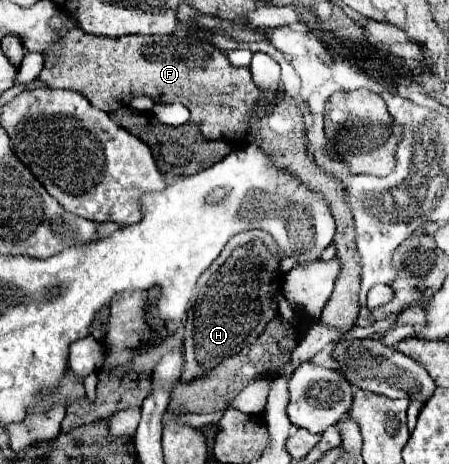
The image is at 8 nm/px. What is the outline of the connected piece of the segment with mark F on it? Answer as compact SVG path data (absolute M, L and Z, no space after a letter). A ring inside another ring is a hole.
M78 27L60 37L58 45L44 55L44 69L38 79L46 87L72 89L84 95L94 107L110 113L124 105L130 105L134 97L148 95L154 103L182 103L190 111L190 121L206 135L208 141L226 141L234 149L242 149L250 143L260 145L266 151L274 167L298 177L310 191L318 193L332 211L336 221L336 257L340 259L340 273L334 283L334 293L322 311L322 321L342 331L350 331L358 317L358 289L360 289L360 263L354 243L352 213L346 203L342 185L324 175L308 157L304 143L302 115L294 101L274 91L256 89L250 69L232 67L228 57L206 41L192 35L128 35L128 37L100 37L88 35ZM268 107L268 115L266 115Z

